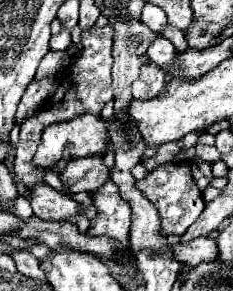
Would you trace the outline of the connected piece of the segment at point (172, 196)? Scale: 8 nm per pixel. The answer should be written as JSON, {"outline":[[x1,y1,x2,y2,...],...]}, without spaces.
{"outline":[[183,162,183,164,163,164,163,166,155,168,153,172,149,172,135,186,157,208,157,214,159,214,159,220,161,220,161,230,159,230,161,236,171,236,171,234,183,236,185,230,199,218,199,214,205,206,187,162]]}

